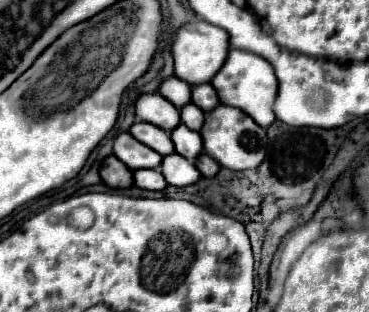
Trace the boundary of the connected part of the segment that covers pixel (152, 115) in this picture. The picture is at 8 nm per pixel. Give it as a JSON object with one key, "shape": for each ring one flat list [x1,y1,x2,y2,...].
{"shape":[[157,92,139,94,139,98,135,102,135,116,139,116,139,120,155,124,163,130,173,130,173,126,179,124,179,110]]}

